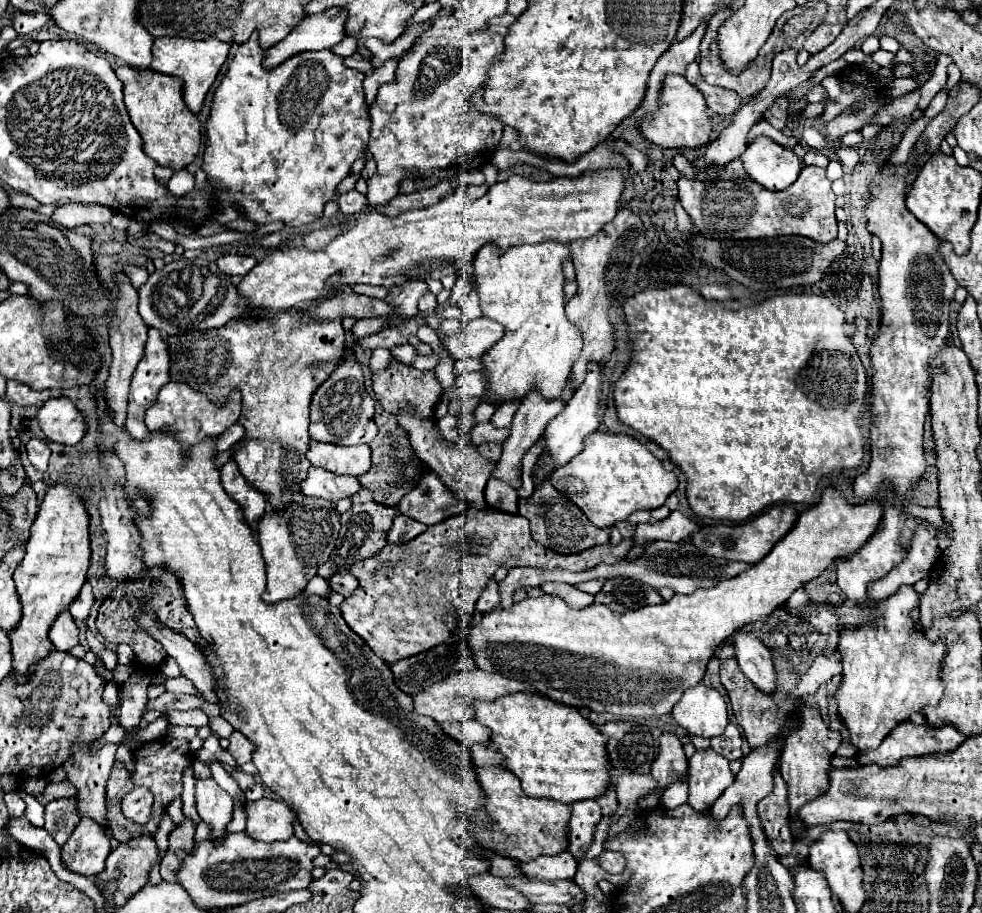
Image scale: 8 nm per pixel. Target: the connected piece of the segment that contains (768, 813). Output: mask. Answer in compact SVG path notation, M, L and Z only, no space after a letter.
M775 772L775 788L757 804L757 814L761 818L763 834L777 858L791 852L793 834L789 830L789 806L787 806L787 786L785 780Z

